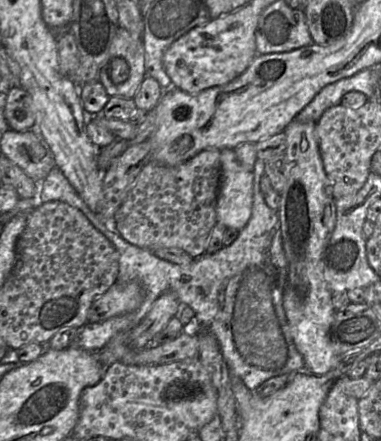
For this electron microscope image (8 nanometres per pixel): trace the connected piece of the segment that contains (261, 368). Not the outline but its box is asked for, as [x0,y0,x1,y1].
[38,158,306,390]

